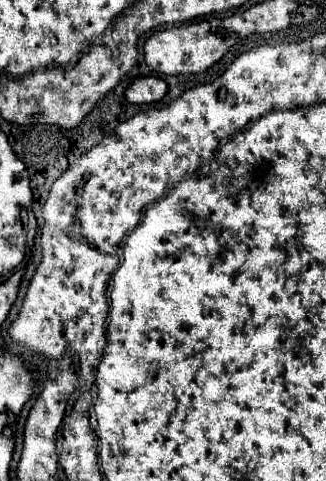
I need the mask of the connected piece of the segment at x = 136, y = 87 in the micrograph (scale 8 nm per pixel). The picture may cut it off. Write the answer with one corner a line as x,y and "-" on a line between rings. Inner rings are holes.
138,77
126,89
126,99
130,103
158,103
168,93
168,85
158,77

